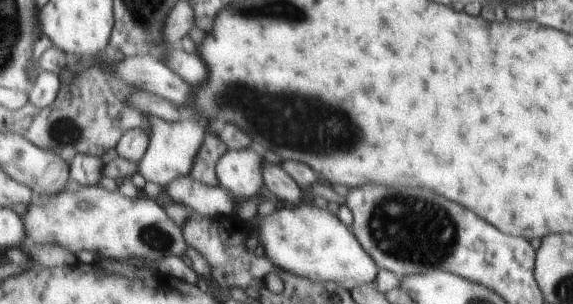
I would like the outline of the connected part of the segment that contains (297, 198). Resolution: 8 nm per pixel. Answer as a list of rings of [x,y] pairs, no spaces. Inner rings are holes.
[[[265,162],[261,165],[261,173],[263,173],[263,186],[273,197],[281,201],[282,205],[284,202],[292,203],[293,207],[293,205],[298,206],[303,203],[300,187],[279,166]]]

